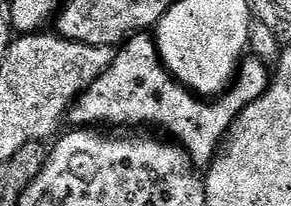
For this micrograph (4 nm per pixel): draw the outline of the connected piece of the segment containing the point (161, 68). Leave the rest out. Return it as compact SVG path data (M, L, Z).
M135 33L115 51L114 61L75 100L69 119L75 125L124 123L127 126L124 128L139 129L142 123L148 123L151 127L164 127L168 136L174 137L187 148L196 164L210 164L235 124L236 117L249 104L260 99L270 87L272 72L267 72L261 60L244 58L229 90L208 101L184 87L167 70L159 55L158 42L148 35Z

